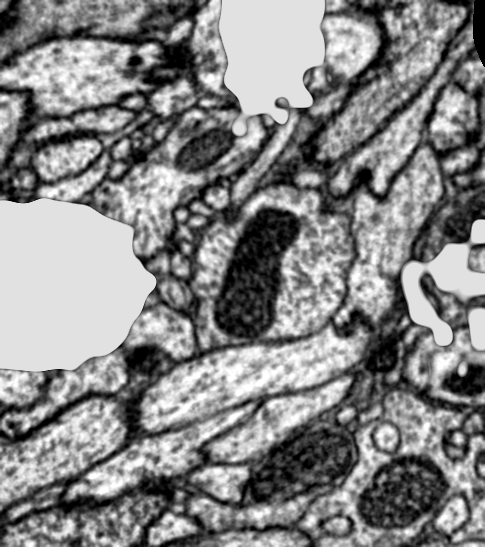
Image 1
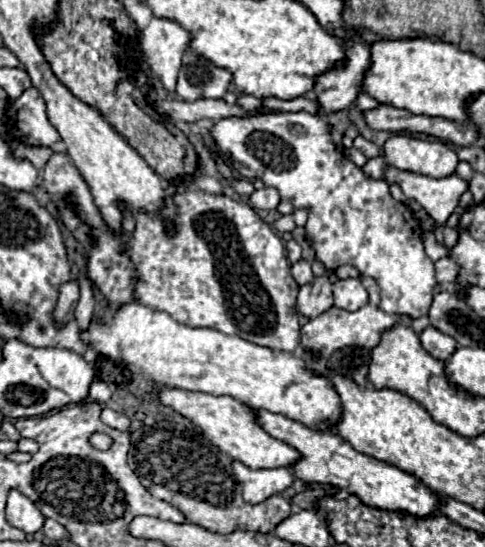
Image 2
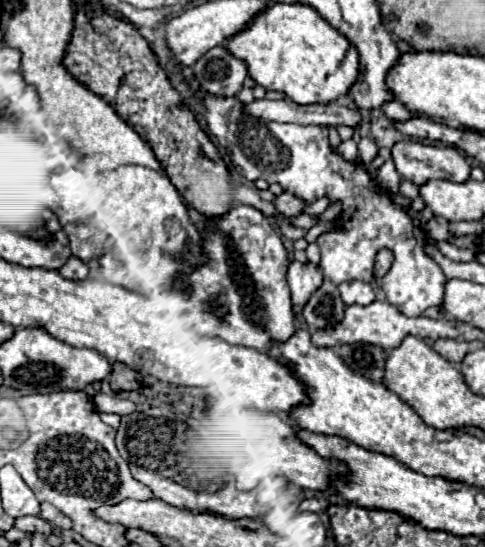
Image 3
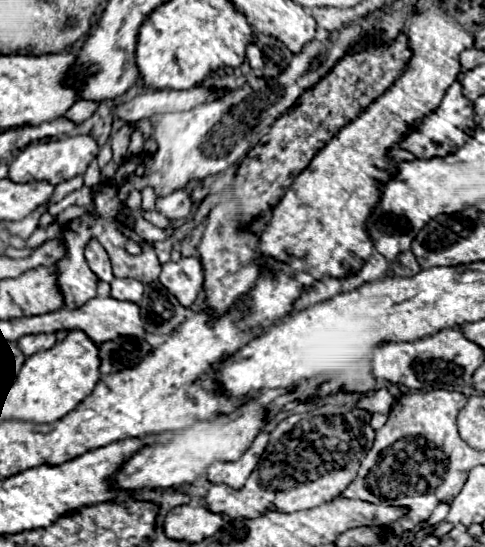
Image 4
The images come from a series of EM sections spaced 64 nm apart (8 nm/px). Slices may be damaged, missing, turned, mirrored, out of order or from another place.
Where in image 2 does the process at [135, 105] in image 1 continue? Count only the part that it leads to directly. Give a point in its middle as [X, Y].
[364, 103]

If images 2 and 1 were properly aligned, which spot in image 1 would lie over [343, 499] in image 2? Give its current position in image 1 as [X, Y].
[135, 496]

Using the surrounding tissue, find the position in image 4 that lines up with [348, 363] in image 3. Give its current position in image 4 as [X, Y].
[144, 361]

